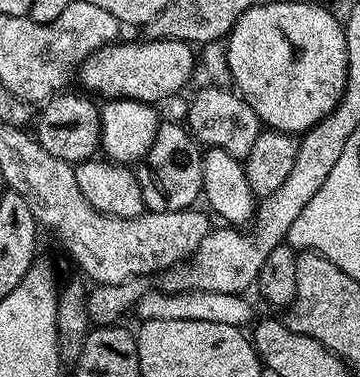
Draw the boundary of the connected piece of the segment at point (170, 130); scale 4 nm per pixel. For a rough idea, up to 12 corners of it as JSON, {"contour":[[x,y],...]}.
{"contour":[[160,121],[137,174],[150,212],[192,209],[204,151]]}

